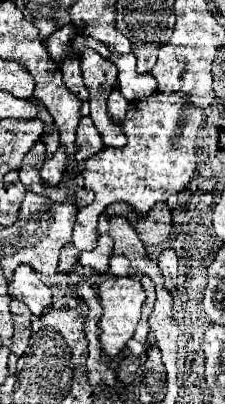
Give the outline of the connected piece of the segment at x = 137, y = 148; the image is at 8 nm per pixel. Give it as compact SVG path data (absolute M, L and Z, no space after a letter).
M156 91L150 97L130 103L130 111L126 113L126 121L122 123L122 131L128 137L128 143L118 149L106 147L94 157L82 161L84 169L80 171L80 175L84 177L84 189L94 193L94 201L78 211L72 239L60 251L62 271L72 271L70 267L78 265L80 253L92 251L96 247L96 221L110 203L126 201L132 203L132 207L140 215L146 215L154 203L166 201L170 195L182 191L182 181L190 167L190 131L198 137L202 123L204 111L190 105L182 93Z

